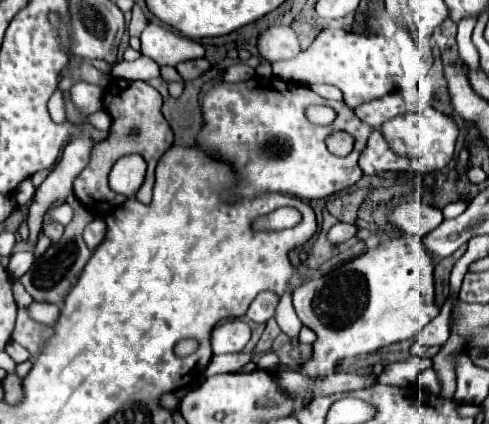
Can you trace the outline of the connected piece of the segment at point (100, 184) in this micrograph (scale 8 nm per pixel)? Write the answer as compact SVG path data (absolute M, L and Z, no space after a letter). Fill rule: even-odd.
M111 78L105 88L103 106L105 106L107 114L111 116L111 134L105 142L93 146L89 166L85 166L85 170L81 170L81 174L73 180L73 190L75 190L77 200L93 216L109 216L115 208L119 208L123 204L125 198L109 188L107 176L109 176L109 170L113 168L113 164L125 154L141 154L147 162L147 174L138 191L138 200L149 204L152 199L153 182L155 182L153 180L155 166L157 166L159 158L165 154L165 150L173 144L173 132L161 114L161 94L147 82Z

